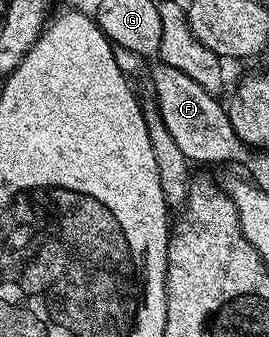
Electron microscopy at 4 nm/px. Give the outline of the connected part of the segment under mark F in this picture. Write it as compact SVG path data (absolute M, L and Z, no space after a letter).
M161 61L152 64L154 65L150 77L153 80L155 91L153 94L159 105L159 112L162 113L170 137L174 138L178 149L182 150L189 162L193 164L226 163L234 160L238 163L245 162L249 150L234 133L225 104L179 69Z

